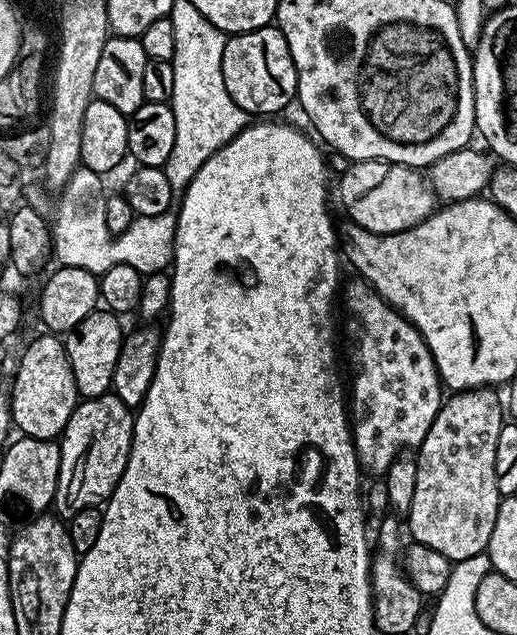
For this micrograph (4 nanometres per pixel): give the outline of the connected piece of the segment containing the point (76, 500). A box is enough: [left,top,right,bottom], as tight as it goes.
[54,391,133,519]

